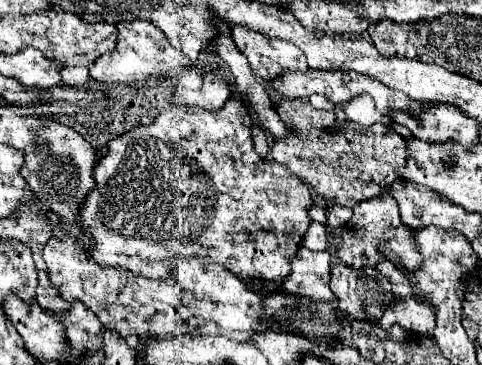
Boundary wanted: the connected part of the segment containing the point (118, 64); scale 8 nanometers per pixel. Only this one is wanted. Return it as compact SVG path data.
M143 20L119 22L117 30L119 30L117 48L113 52L99 56L89 68L89 74L93 80L103 84L135 82L135 80L145 80L153 74L167 74L187 66L187 56L181 50L177 50L171 44L171 40L153 22L143 22Z

